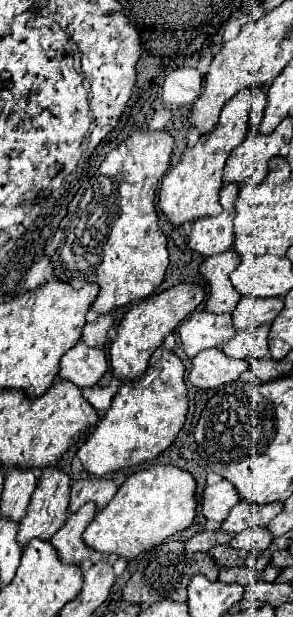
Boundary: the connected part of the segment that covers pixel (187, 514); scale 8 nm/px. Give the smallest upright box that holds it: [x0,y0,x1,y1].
[83,466,195,560]

